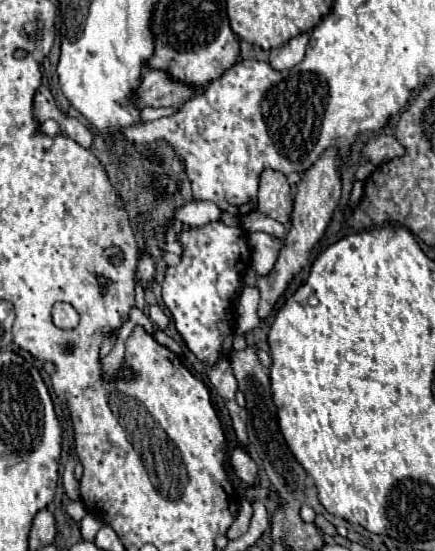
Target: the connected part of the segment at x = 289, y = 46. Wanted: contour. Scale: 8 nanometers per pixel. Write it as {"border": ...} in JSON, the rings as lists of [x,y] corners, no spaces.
{"border":[[[301,34],[301,36],[297,36],[297,38],[289,40],[287,44],[283,44],[281,48],[271,50],[271,54],[269,54],[269,64],[271,64],[275,70],[289,70],[289,68],[293,68],[295,64],[299,64],[299,62],[303,60],[307,42],[309,42],[309,34]]]}

